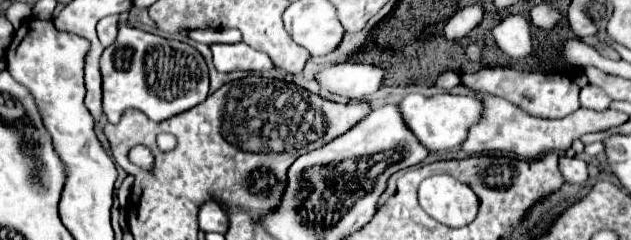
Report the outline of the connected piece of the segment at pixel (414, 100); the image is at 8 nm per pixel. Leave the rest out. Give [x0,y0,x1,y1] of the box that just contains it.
[400,94,482,152]

